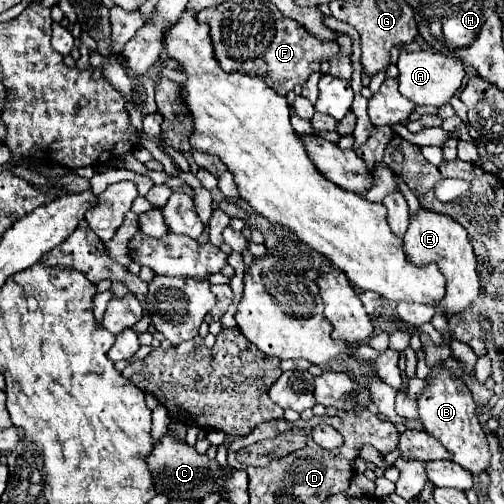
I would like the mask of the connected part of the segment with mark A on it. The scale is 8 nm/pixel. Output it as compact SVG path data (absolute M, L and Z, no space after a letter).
M422 50L422 52L402 52L398 58L398 70L400 70L400 92L420 104L420 106L444 106L450 102L450 98L458 92L458 88L462 86L462 78L466 74L462 60L456 60L452 56L442 56L442 54L434 54L430 50Z

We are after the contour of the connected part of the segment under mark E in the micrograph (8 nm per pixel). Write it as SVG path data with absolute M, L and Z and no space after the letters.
M420 210L410 218L410 228L404 236L404 252L408 256L408 262L416 266L428 266L436 262L438 270L446 278L446 296L440 300L438 308L446 318L452 318L456 314L462 314L480 294L480 280L478 280L478 260L472 252L472 246L468 242L468 236L464 228L452 220L450 216L436 214L430 210Z

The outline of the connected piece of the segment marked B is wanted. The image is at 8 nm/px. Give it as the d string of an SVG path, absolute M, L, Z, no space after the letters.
M434 368L432 374L426 378L428 386L418 398L420 406L420 420L424 430L442 442L442 446L452 454L452 460L466 468L472 476L480 476L488 470L490 446L486 434L476 418L476 404L472 400L470 390L460 378L454 378L446 368Z

